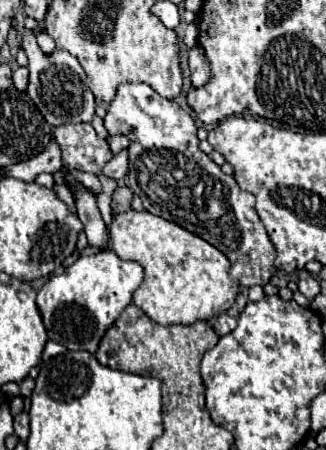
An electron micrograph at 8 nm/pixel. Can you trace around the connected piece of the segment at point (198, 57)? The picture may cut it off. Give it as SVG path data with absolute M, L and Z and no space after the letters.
M200 44L190 48L188 64L190 64L194 88L204 86L204 82L208 82L208 78L210 78L210 70L208 70L208 58L204 58L204 50L200 50Z

